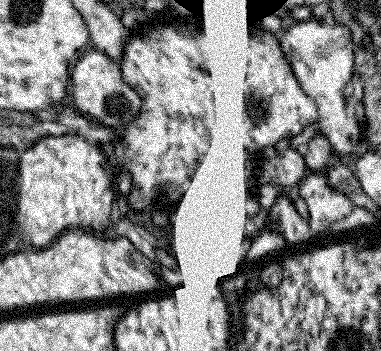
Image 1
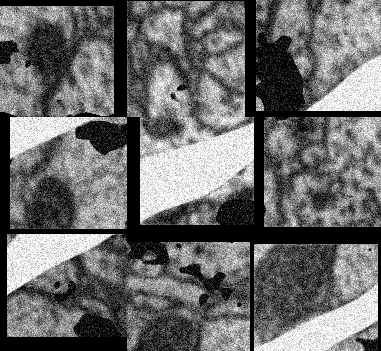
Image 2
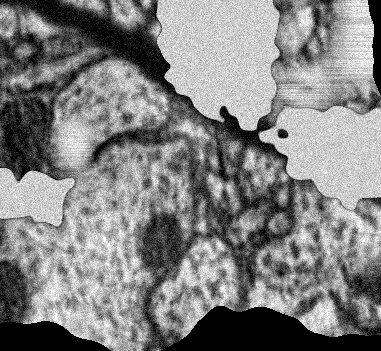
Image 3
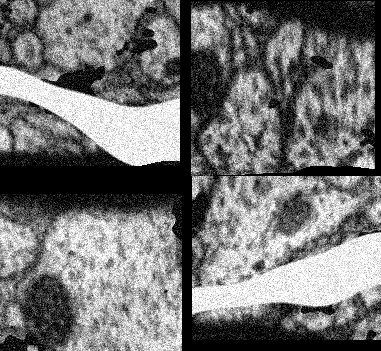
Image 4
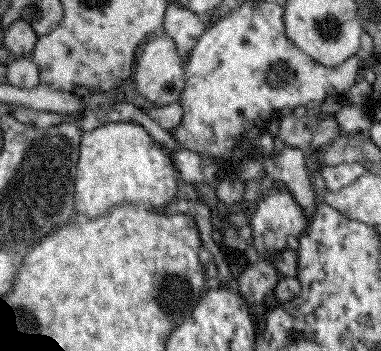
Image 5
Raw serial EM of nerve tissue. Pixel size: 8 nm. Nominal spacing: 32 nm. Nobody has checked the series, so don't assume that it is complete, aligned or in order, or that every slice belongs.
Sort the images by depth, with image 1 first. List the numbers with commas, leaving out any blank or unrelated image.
1, 3, 4, 5, 2

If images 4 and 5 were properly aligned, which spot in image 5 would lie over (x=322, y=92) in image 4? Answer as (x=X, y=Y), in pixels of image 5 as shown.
(x=294, y=315)

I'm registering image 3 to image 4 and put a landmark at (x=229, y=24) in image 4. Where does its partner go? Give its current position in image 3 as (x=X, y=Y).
(x=195, y=190)

